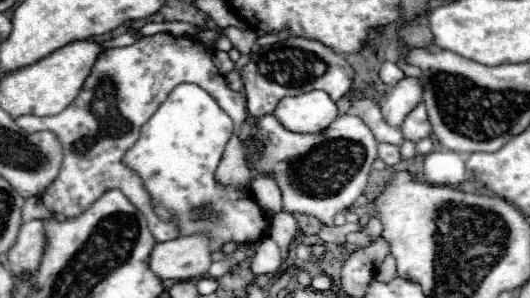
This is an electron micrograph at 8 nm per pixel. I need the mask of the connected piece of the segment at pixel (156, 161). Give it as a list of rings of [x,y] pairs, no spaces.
[[[179,84],[143,124],[139,140],[125,154],[125,164],[143,178],[145,188],[153,196],[157,214],[165,220],[175,216],[183,236],[207,232],[215,250],[227,240],[263,240],[271,228],[271,216],[259,208],[253,194],[221,186],[213,178],[231,134],[231,118],[203,88],[197,84]]]

